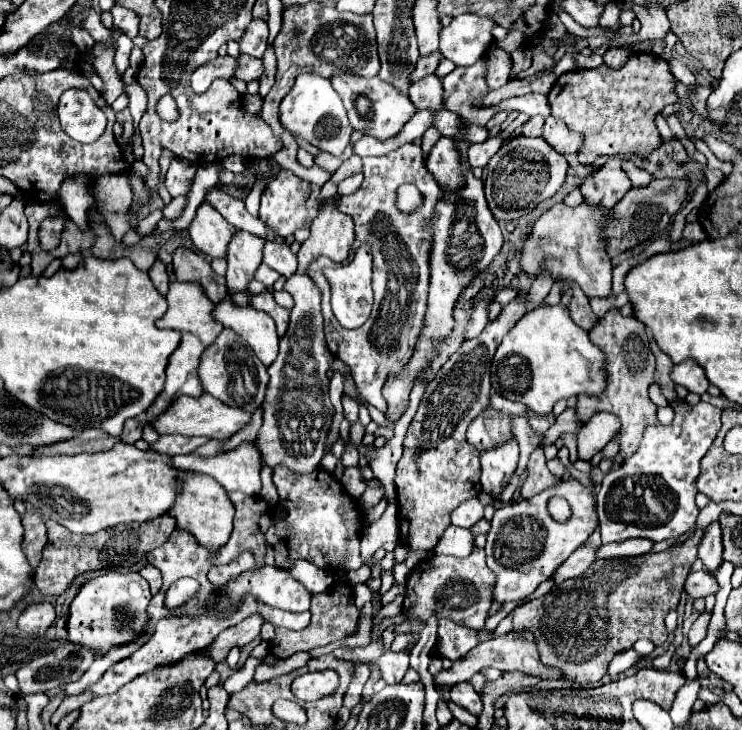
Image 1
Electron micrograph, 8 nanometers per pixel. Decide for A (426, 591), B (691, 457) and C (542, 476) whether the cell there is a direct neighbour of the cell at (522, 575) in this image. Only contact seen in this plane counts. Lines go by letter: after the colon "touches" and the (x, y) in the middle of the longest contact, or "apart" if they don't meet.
A: touches (492, 572)
B: touches (596, 511)
C: touches (540, 492)

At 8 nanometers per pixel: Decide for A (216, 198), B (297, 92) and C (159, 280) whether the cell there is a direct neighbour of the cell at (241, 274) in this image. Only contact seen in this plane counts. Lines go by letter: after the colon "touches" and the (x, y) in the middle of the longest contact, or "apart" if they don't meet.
A: touches (251, 234)
B: apart
C: apart

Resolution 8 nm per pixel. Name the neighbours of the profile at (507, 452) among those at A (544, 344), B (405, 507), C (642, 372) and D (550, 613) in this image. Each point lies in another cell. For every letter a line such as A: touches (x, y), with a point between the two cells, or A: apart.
A: apart
B: touches (481, 471)
C: apart
D: apart

